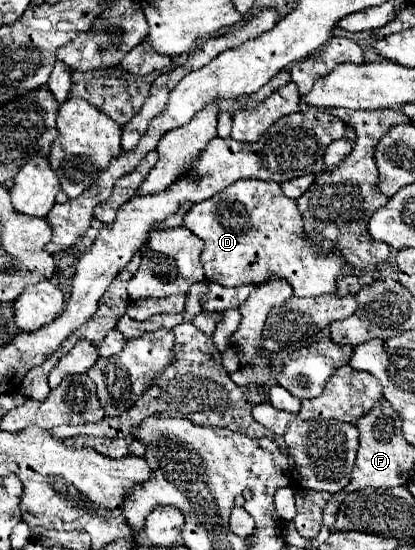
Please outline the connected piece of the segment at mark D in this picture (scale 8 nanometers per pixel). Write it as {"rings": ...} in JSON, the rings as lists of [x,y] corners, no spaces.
{"rings":[[[239,180],[213,198],[195,204],[185,216],[183,226],[189,228],[195,236],[205,242],[205,250],[201,254],[201,264],[205,268],[205,276],[211,282],[221,286],[241,286],[247,282],[267,282],[273,276],[287,280],[295,292],[295,296],[321,296],[331,294],[335,290],[337,276],[345,274],[343,256],[335,254],[313,254],[309,246],[301,240],[303,220],[295,200],[283,196],[281,186],[277,182],[261,182],[261,180]]]}

